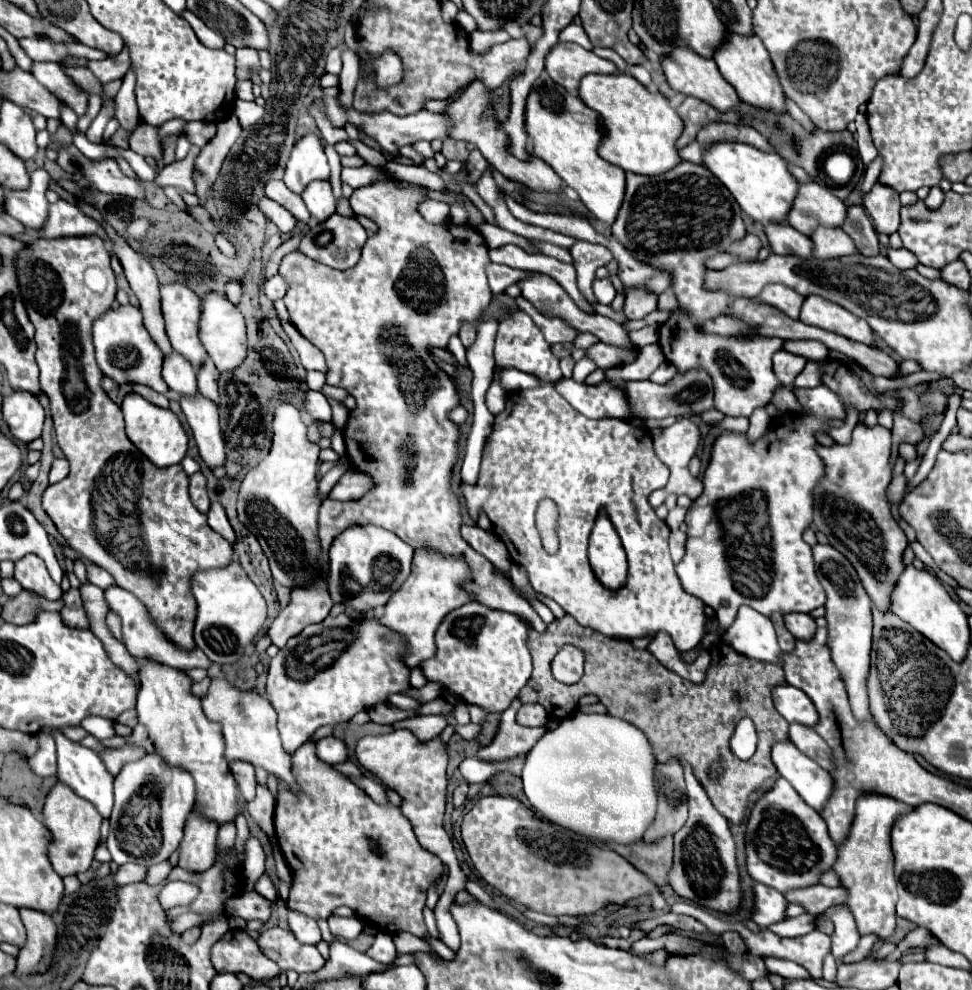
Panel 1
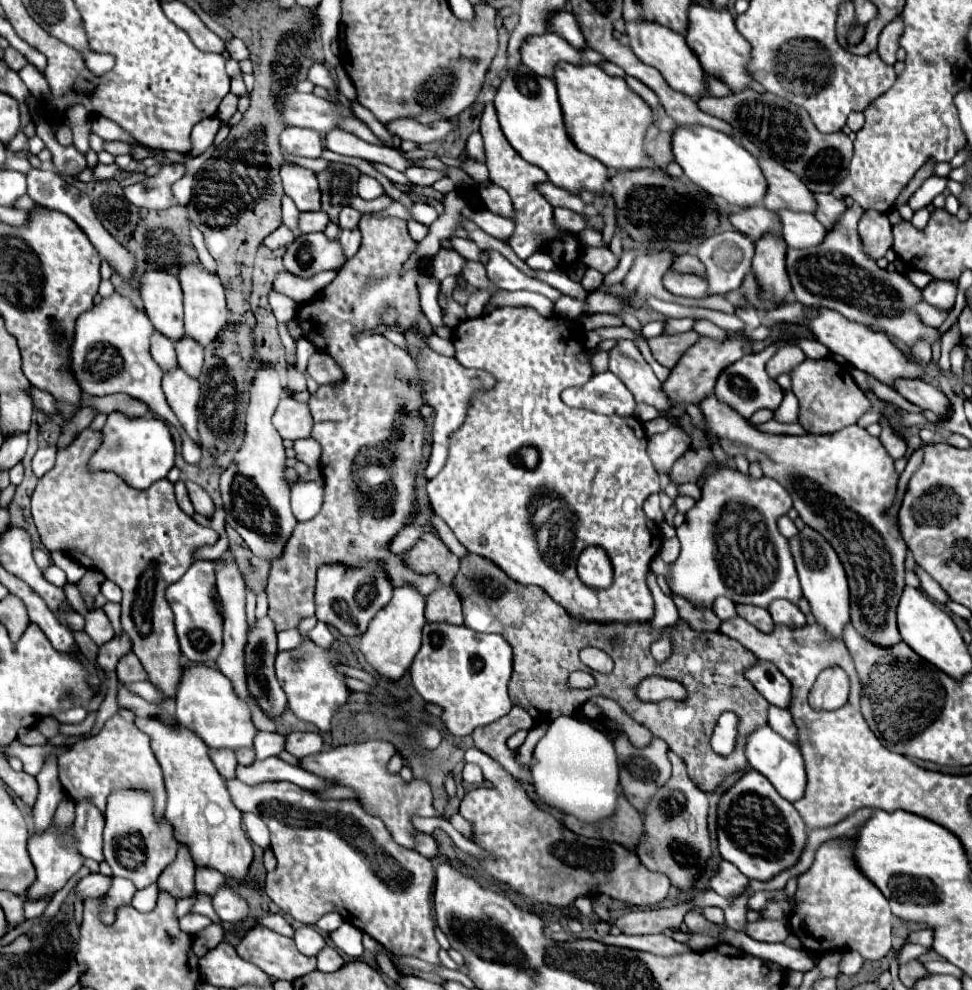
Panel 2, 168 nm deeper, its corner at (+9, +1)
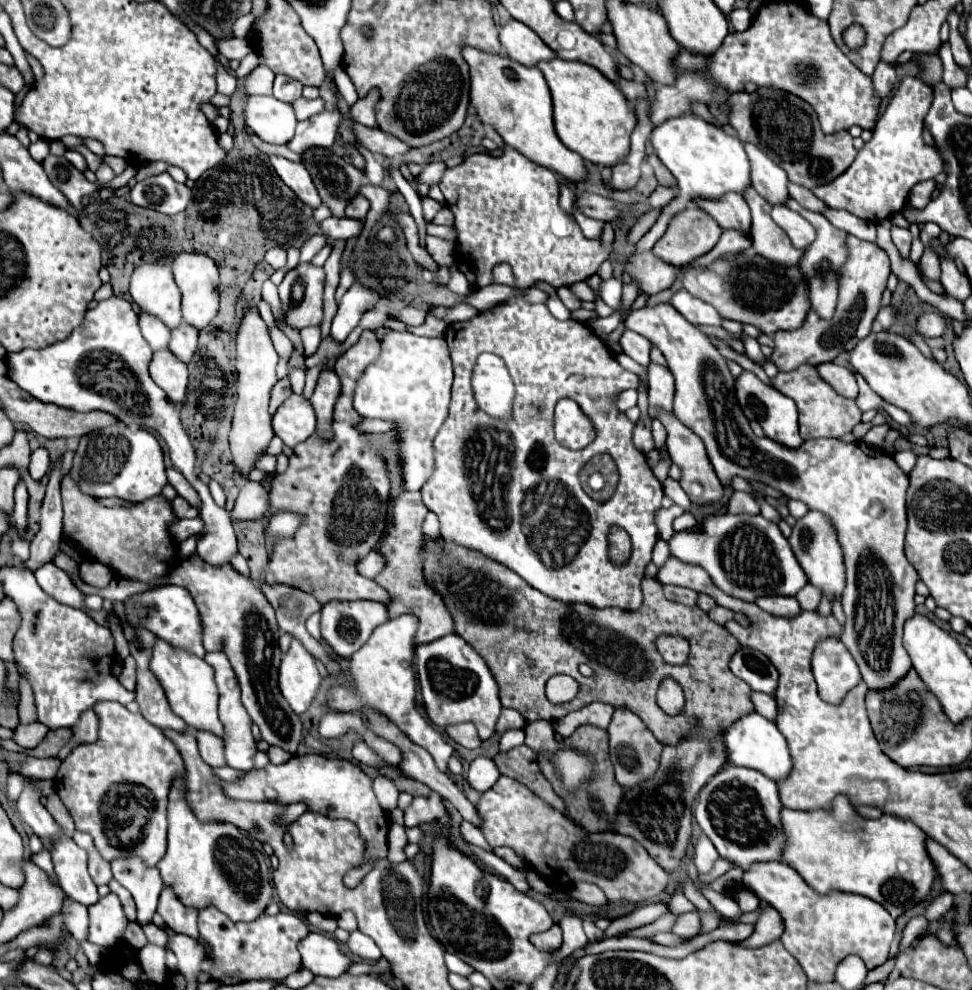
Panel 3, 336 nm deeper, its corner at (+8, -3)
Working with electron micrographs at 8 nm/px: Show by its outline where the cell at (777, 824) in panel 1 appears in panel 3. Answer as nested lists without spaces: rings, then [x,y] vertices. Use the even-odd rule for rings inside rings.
[[[728,765],[702,787],[694,817],[706,837],[714,843],[720,857],[742,871],[748,871],[754,863],[782,861],[786,833],[780,811],[782,801],[778,795],[778,785],[772,779],[754,769]]]

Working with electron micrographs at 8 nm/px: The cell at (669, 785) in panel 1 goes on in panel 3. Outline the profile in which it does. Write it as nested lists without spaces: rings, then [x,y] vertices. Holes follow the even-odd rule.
[[[616,709],[612,723],[608,725],[608,735],[610,735],[610,759],[620,787],[624,791],[630,791],[636,785],[650,781],[660,767],[662,743],[658,743],[658,739],[650,733],[644,721],[626,709]]]

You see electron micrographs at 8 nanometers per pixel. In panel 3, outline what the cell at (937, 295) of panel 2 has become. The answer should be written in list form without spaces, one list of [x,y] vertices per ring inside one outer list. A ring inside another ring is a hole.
[[[924,313],[920,319],[918,319],[918,325],[916,325],[916,331],[922,333],[924,337],[940,337],[944,331],[946,331],[946,321],[950,317],[946,315],[940,315],[940,313]]]

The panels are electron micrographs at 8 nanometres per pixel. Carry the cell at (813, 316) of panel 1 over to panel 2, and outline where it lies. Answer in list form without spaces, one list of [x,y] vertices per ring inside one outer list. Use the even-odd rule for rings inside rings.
[[[793,301],[793,303],[785,303],[785,305],[765,313],[763,325],[773,327],[773,323],[779,323],[779,321],[803,323],[805,327],[809,327],[817,335],[817,341],[821,341],[831,353],[845,357],[855,369],[869,373],[879,383],[891,387],[891,389],[895,389],[897,379],[923,379],[925,377],[921,363],[915,361],[913,357],[905,357],[883,331],[873,331],[871,327],[861,327],[861,323],[853,323],[853,321],[845,319],[843,315],[839,315],[837,311],[831,311],[831,309],[819,309],[819,311],[821,313],[815,319],[807,319],[805,317],[805,305]]]

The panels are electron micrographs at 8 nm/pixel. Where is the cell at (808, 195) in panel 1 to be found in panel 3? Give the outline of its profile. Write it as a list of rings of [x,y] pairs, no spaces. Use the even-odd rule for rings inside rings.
[[[744,145],[746,155],[752,167],[752,185],[754,189],[772,205],[784,205],[790,199],[788,193],[788,175],[778,167],[768,155],[764,155],[756,145]]]

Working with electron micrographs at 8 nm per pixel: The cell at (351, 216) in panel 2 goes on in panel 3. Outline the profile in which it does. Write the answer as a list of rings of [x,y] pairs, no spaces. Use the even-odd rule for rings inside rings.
[[[358,195],[358,197],[354,197],[354,199],[348,203],[348,207],[346,207],[346,217],[350,217],[350,219],[364,219],[366,213],[368,213],[368,207],[370,207],[368,199],[366,199],[364,195]]]

